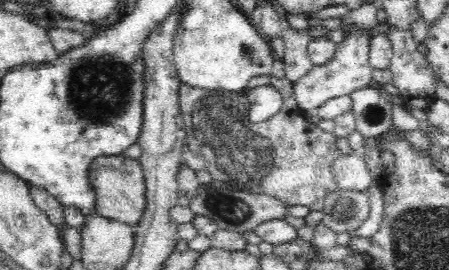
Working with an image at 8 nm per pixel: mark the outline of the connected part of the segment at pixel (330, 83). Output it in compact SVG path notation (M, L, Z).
M355 30L346 36L338 36L333 57L321 66L313 66L302 78L294 82L294 97L297 106L313 117L325 103L342 96L350 96L372 85L373 66L369 63L370 38L367 32Z

